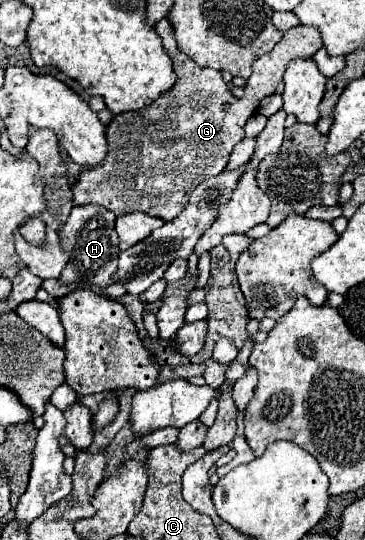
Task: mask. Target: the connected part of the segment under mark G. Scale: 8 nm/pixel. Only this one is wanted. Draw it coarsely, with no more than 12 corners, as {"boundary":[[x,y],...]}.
{"boundary":[[290,28],[253,63],[244,96],[156,32],[178,80],[114,116],[76,206],[174,220],[226,168],[286,64],[322,48]]}

